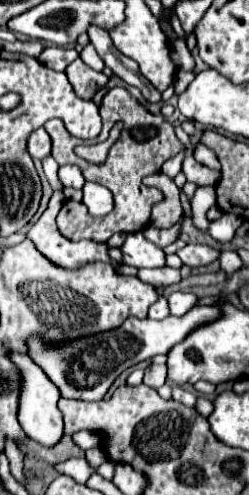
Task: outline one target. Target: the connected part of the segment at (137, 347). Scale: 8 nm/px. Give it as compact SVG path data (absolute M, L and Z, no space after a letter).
M195 306L181 318L167 316L165 320L159 320L159 322L149 320L149 318L145 318L145 320L127 318L123 326L107 330L107 332L99 332L93 336L51 344L35 334L35 336L29 336L25 340L25 344L27 344L31 360L59 388L61 398L95 402L105 396L105 392L109 390L113 380L123 370L135 366L147 358L153 358L157 354L167 354L179 340L183 340L187 336L187 330L191 330L199 324L205 324L207 320L215 320L215 316L219 316L217 306Z

